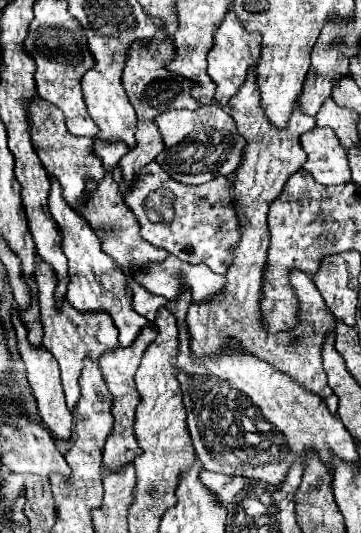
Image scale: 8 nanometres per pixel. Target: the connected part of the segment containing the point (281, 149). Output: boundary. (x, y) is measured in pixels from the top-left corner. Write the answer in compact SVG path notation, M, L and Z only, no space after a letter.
M252 66L252 72L248 72L248 80L240 86L240 92L230 100L230 116L234 118L240 136L246 140L246 148L242 152L242 164L236 168L236 178L232 182L232 194L234 194L234 208L238 214L238 224L240 224L240 232L242 232L242 240L240 246L234 250L234 264L228 268L226 272L226 292L216 296L214 300L206 302L206 304L192 304L186 316L186 324L188 324L188 336L190 336L190 350L192 350L192 360L204 360L204 358L214 358L220 356L224 352L230 350L230 346L238 346L238 350L248 352L272 366L276 366L280 372L288 374L292 380L296 380L296 384L304 386L304 390L308 392L316 392L316 396L320 398L328 398L332 396L332 388L326 382L326 372L322 368L322 344L326 340L326 336L330 332L334 332L336 326L336 318L332 316L332 312L328 312L328 306L324 304L324 298L320 296L316 284L312 284L312 280L304 274L304 272L292 272L290 274L290 282L300 298L300 324L294 330L282 332L282 334L274 334L270 336L262 324L260 324L260 292L262 292L262 272L264 272L264 264L266 264L266 256L268 256L268 244L270 244L270 236L268 236L268 208L272 204L272 200L276 200L276 196L280 196L284 184L288 182L288 178L298 172L306 160L306 152L300 146L300 136L316 126L316 118L304 116L304 112L300 112L300 108L294 108L288 126L286 128L276 128L272 122L266 120L264 116L264 108L260 108L260 88L256 88L256 66Z

